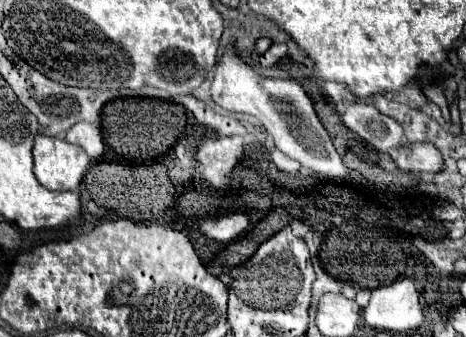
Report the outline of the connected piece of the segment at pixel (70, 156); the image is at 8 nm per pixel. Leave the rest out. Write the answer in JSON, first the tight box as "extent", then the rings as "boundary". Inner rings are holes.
{"extent":[34,136,88,190],"boundary":[[[36,136],[34,140],[34,174],[48,190],[76,190],[88,168],[88,154],[62,138]]]}

